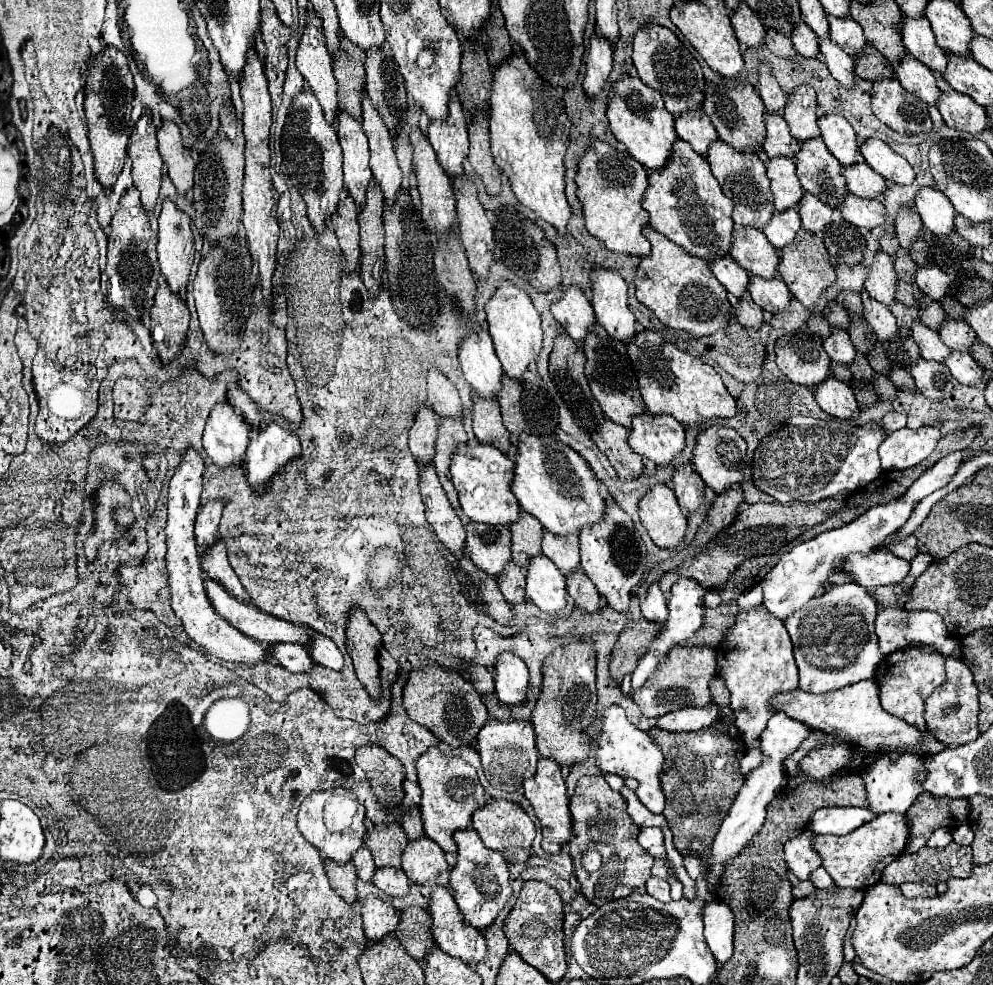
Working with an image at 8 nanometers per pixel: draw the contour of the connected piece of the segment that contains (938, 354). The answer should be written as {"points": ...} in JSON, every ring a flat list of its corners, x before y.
{"points":[[915,324,911,332,913,332,915,342,919,344,919,350,921,350,921,356,923,358,933,360,933,362,939,362,939,364,945,362,945,358,951,352,951,348,947,348,941,342,941,338,939,338,937,332,933,332,931,328,927,328,925,324,919,324,919,326]]}

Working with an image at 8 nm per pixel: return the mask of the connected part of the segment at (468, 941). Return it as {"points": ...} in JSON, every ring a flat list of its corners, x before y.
{"points":[[435,888,429,904,433,916,433,940,435,944,453,958,463,960,469,966,485,962,487,946,485,938,473,926,463,922,453,894,445,888]]}

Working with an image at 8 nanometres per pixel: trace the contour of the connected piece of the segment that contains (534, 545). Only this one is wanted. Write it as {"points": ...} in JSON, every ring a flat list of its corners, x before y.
{"points":[[521,512,521,518,515,522,511,530,511,552,513,562,527,570,529,560,533,556,541,556,541,538,543,538,543,526,527,512]]}

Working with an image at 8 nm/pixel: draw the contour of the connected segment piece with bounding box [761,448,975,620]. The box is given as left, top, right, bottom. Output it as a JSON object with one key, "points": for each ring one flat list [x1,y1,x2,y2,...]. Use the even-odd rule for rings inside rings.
{"points":[[969,448,969,450,953,452,945,458,941,458,931,470,927,470,917,482,913,482,913,486,901,498,891,500,887,504,873,506,871,510,861,514,855,522,845,524,845,526,835,528,835,530,829,530,829,532,823,532,809,542,797,544,791,552,781,556,781,560,761,580,761,588,765,592,765,602,763,602,765,608,779,620,787,620,791,614,795,614,795,610,801,610,823,588,823,582,831,574,837,574,835,562,839,562,839,558,847,558,847,554,871,554,871,552,875,552,877,546,885,544,887,538,907,522,913,508,931,492,947,486,951,476,957,472,959,464,965,458,971,458,973,454,975,452]]}

